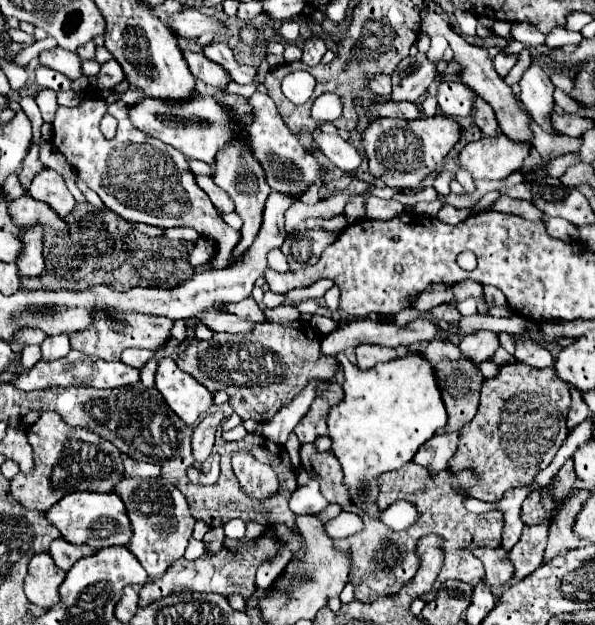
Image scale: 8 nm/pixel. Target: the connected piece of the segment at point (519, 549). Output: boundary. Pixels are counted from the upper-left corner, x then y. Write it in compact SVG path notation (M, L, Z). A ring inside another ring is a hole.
M548 525L524 526L520 541L510 551L510 561L514 563L514 579L524 579L532 571L536 571L542 565L542 555L547 544Z

